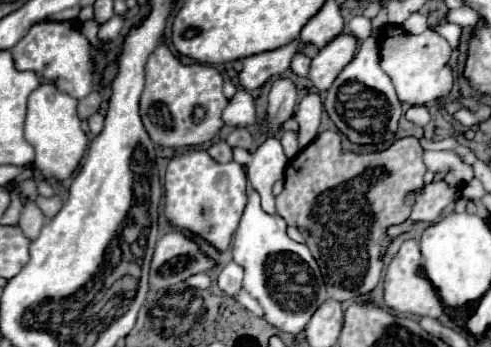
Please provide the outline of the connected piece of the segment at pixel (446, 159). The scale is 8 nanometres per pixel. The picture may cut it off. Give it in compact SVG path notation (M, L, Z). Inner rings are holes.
M424 152L424 162L428 166L428 170L432 170L434 174L448 174L450 170L456 174L458 184L466 184L474 178L472 168L454 152Z

